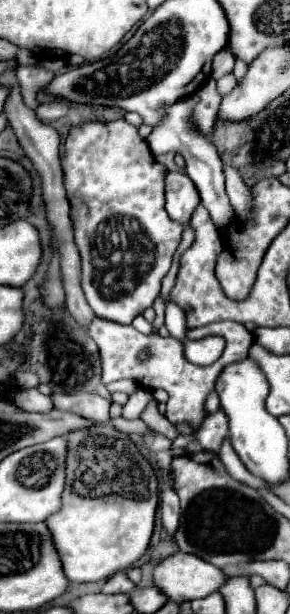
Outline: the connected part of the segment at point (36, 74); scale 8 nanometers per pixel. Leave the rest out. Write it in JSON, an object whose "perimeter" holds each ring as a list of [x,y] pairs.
{"perimeter":[[[20,65],[18,67],[16,79],[20,83],[20,93],[22,93],[22,99],[24,99],[26,107],[35,110],[40,105],[38,99],[36,99],[36,95],[38,95],[38,91],[42,87],[46,87],[52,81],[52,77],[54,77],[54,73],[44,71],[38,65],[32,65],[32,67]]]}

